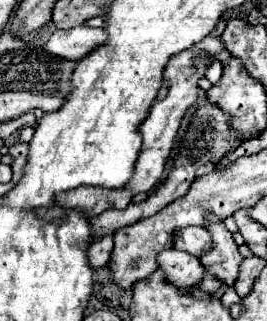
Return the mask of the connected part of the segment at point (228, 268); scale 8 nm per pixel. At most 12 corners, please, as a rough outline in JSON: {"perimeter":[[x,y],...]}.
{"perimeter":[[209,212],[209,274],[233,286],[243,256],[221,218]]}

